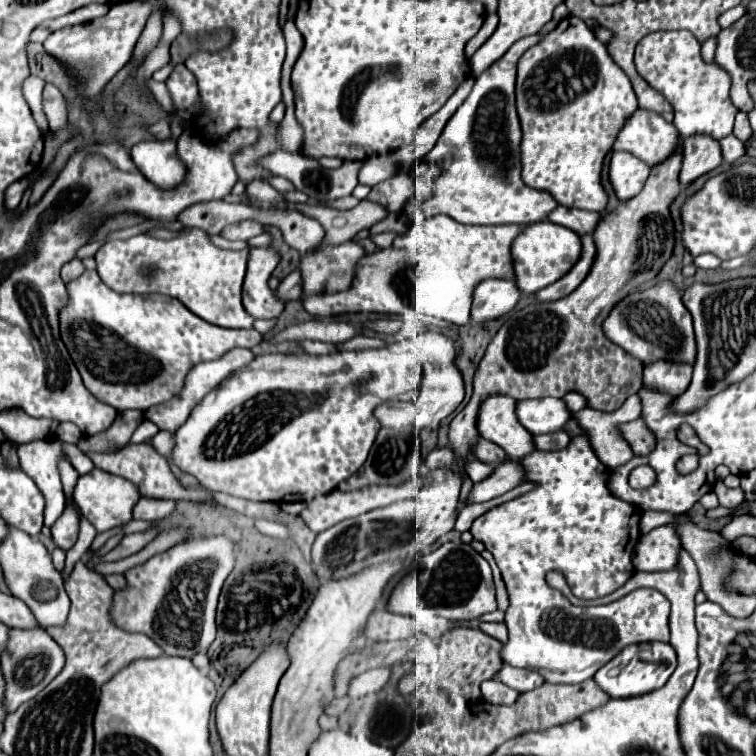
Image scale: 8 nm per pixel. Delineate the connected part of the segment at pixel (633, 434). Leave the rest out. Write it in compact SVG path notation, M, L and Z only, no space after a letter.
M636 420L636 422L628 422L620 426L624 438L630 442L632 450L636 456L646 456L654 450L656 446L656 434L646 426L644 420Z

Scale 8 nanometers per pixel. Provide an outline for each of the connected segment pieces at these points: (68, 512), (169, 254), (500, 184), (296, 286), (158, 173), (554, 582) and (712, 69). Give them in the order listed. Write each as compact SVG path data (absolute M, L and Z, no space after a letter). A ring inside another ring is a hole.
M68 504L64 514L54 522L52 526L52 538L56 548L68 552L76 538L78 538L78 508L74 504Z
M182 228L180 234L172 240L160 240L150 234L138 234L128 240L110 240L96 252L96 270L102 282L114 292L124 294L166 294L180 300L188 310L210 324L222 328L252 328L254 318L246 312L242 304L242 278L246 272L248 250L222 250L212 244L210 236L200 228ZM146 266L156 266L152 276L146 276L142 270Z
M534 34L534 36L526 36L518 40L498 62L494 62L488 70L476 76L470 96L462 102L462 106L448 120L436 146L424 158L424 162L438 162L444 166L444 174L432 186L434 198L420 206L424 216L448 214L448 216L454 216L462 224L534 224L534 222L546 220L550 210L558 208L558 202L554 202L554 196L550 196L544 190L526 186L520 180L518 166L510 166L512 146L520 146L520 138L522 138L520 122L518 122L518 114L514 106L516 62L522 56L522 52L528 50L532 44L536 44L540 38L542 38L540 34L538 36Z
M300 268L292 270L292 272L280 282L276 294L278 294L284 302L302 298L302 274L300 274Z
M150 140L138 146L138 152L132 150L132 158L138 170L160 188L174 188L176 182L184 180L184 164L176 154L174 140Z
M548 572L548 584L552 586L552 588L556 588L556 590L560 590L572 604L576 604L578 602L578 598L570 592L570 588L568 588L568 584L566 584L566 580L564 580L564 576L560 574L560 572Z
M688 30L658 31L638 43L634 63L636 70L654 90L658 90L674 108L674 126L682 138L708 134L720 140L732 134L736 106L732 106L728 90L730 76L714 64L704 64L700 42Z

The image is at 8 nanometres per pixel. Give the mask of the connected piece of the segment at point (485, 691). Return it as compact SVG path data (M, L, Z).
M488 680L482 682L482 696L492 704L514 704L520 694L498 680Z

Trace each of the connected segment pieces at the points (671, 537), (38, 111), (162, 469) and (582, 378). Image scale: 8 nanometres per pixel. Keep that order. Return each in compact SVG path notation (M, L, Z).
M676 525L660 526L640 536L634 552L634 568L644 572L670 570L674 564L678 564L680 550L682 540L678 540Z
M28 76L24 80L24 86L22 86L22 92L24 92L24 98L32 110L33 117L38 124L38 127L43 132L49 131L46 114L42 110L42 88L44 88L44 80L38 78L38 76Z
M128 444L126 448L122 448L120 452L114 452L114 454L88 454L88 456L96 464L96 468L130 480L138 488L140 496L144 496L144 498L156 498L156 500L186 499L204 502L212 497L211 494L207 494L203 490L192 492L188 488L182 488L178 484L178 480L174 478L174 474L170 472L168 460L164 456L160 456L150 444Z
M674 154L670 162L662 162L660 168L652 168L650 178L646 180L642 192L634 198L630 198L626 204L620 204L616 210L606 212L602 216L602 222L598 224L598 230L594 230L594 244L596 244L596 258L590 268L590 274L584 278L584 282L566 298L558 302L546 302L546 304L530 304L520 312L514 312L498 330L490 346L486 348L486 354L476 370L474 376L474 394L470 402L464 406L462 412L454 416L448 430L450 450L460 458L462 472L456 472L452 468L436 468L426 474L426 484L418 490L418 512L414 518L414 538L440 538L442 534L450 532L454 528L456 516L458 516L458 494L462 486L462 474L468 462L474 458L474 446L476 438L480 438L478 432L478 412L480 404L492 396L492 394L504 394L514 398L516 402L526 398L542 398L542 396L556 396L562 398L570 390L578 390L588 398L588 406L604 412L612 412L620 408L620 404L630 396L636 394L642 388L642 362L636 358L630 358L626 350L622 350L618 344L606 338L602 330L602 322L608 318L612 308L626 298L630 292L636 290L638 282L650 282L658 276L666 260L672 258L674 244L676 244L676 228L674 220L670 216L670 204L680 194L680 182L678 172L682 164L682 154Z

